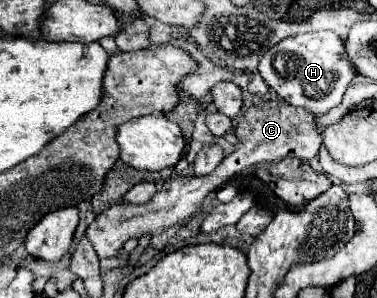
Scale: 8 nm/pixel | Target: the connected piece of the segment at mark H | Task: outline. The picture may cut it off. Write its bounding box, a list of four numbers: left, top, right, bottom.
[259,32,357,116]

